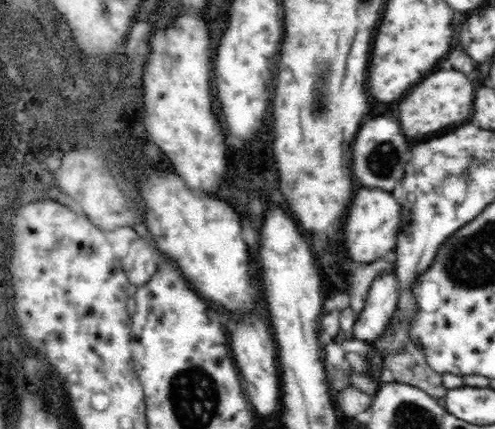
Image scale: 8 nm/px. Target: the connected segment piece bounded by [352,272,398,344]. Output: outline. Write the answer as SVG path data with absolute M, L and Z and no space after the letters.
M378 273L372 280L364 308L353 326L353 336L366 344L376 340L396 310L397 300L398 286L394 274Z

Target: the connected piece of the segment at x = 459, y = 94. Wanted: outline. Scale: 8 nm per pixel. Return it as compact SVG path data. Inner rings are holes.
M459 69L446 72L440 70L436 74L430 74L426 80L422 80L406 94L406 98L398 104L398 120L408 138L418 138L466 120L472 114L472 104L474 82L466 77L466 73L460 72Z

